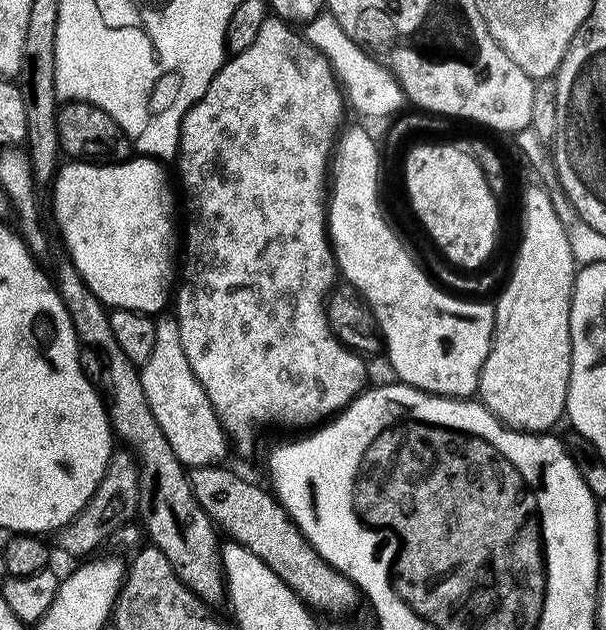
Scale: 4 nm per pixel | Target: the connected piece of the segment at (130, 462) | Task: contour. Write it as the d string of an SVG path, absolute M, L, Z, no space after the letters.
M114 449L109 457L103 480L95 488L91 500L74 516L66 526L56 531L57 546L65 554L80 559L82 556L92 555L107 538L116 532L117 526L125 526L134 521L137 514L137 501L139 500L139 472L137 459L128 449Z

